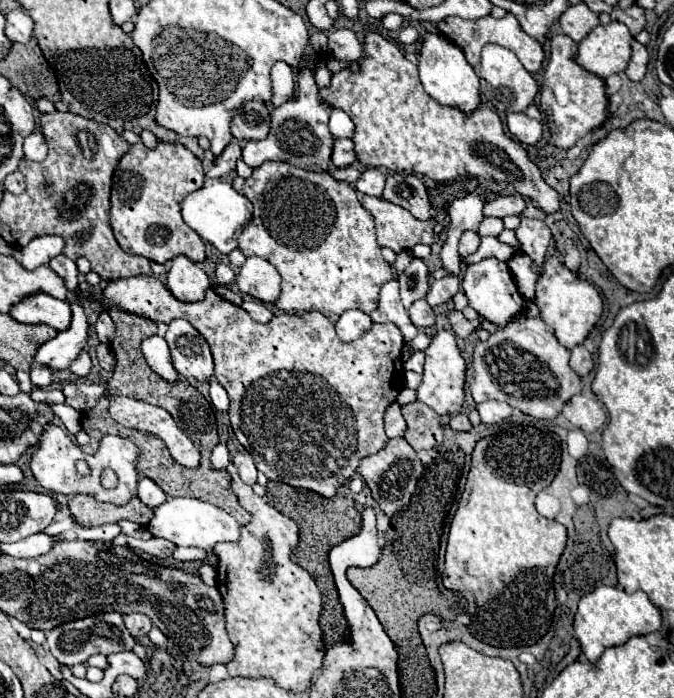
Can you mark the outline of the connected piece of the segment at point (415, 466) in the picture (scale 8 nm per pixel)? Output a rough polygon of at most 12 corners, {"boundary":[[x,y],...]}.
{"boundary":[[403,437],[365,457],[359,473],[393,515],[415,491],[423,463]]}

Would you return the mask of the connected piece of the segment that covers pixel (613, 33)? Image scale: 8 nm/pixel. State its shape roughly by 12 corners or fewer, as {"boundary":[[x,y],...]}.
{"boundary":[[619,23],[597,25],[577,61],[609,77],[631,59],[631,33]]}

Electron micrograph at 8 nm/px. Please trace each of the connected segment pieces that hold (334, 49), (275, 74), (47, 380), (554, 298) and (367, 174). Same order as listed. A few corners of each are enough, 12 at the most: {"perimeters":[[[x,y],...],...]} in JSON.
{"perimeters":[[[351,29],[329,31],[329,55],[363,61],[365,49]],[[283,61],[271,69],[273,99],[279,107],[293,91],[293,69]],[[45,365],[31,367],[31,383],[41,389],[53,383],[53,371]],[[549,257],[537,281],[541,319],[561,345],[583,343],[603,313],[593,283]],[[365,169],[355,183],[363,195],[381,197],[383,169]]]}

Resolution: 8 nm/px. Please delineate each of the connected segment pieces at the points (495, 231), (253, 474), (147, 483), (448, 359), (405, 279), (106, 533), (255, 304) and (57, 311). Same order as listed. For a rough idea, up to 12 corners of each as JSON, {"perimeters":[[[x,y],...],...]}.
{"perimeters":[[[485,217],[477,233],[497,237],[505,227],[499,217]],[[237,453],[233,465],[247,485],[257,481],[257,469],[249,453]],[[153,479],[139,481],[139,499],[153,509],[167,501]],[[451,331],[425,349],[421,403],[441,417],[463,405],[465,359]],[[413,257],[397,277],[405,309],[429,291],[429,269]],[[111,523],[78,527],[79,539],[103,543],[120,533]],[[247,299],[243,307],[257,323],[267,323],[273,313],[263,301]],[[35,293],[9,315],[27,325],[67,329],[67,301]]]}

